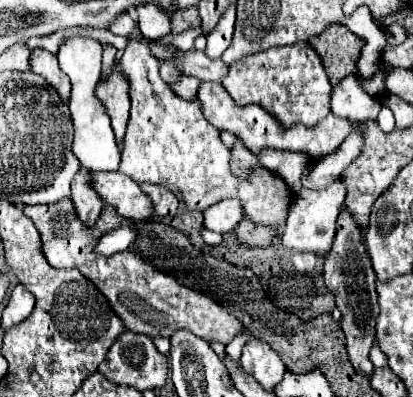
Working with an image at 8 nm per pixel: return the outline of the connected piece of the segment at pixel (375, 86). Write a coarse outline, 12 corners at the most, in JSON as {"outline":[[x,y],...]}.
{"outline":[[380,61],[376,73],[364,79],[356,73],[368,95],[376,99],[386,99],[388,89],[384,85],[388,69],[392,65]]}

